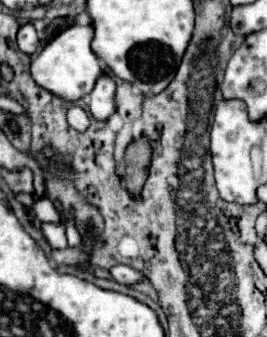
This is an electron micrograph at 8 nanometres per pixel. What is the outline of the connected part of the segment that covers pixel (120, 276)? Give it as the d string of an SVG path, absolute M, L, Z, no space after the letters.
M112 266L110 272L112 272L112 278L120 284L134 284L140 280L140 272L136 272L130 266Z

